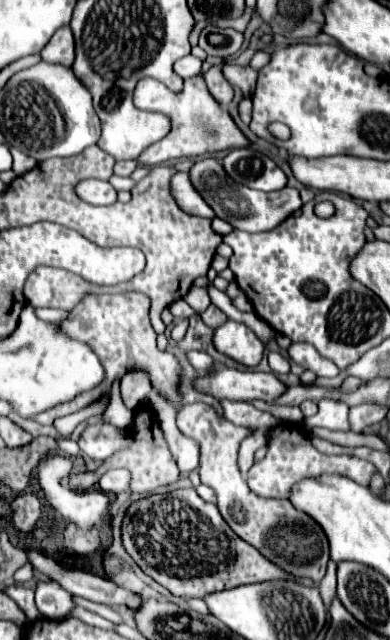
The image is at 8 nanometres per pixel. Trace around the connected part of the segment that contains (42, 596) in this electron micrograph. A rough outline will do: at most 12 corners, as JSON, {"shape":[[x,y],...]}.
{"shape":[[40,582],[36,606],[50,620],[74,608],[54,582]]}

